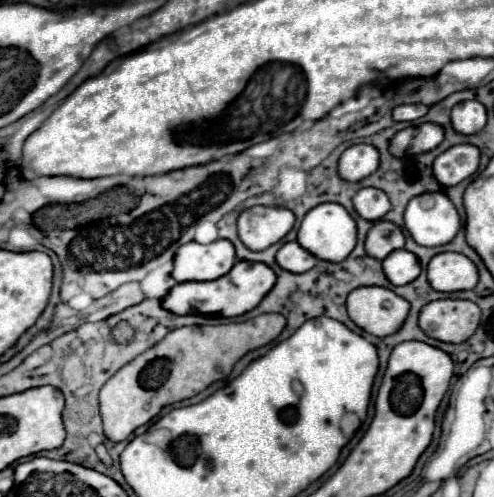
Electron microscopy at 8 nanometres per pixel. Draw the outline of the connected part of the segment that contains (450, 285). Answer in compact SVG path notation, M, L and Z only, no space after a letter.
M442 252L428 264L428 282L438 292L472 290L478 284L478 270L464 254Z

